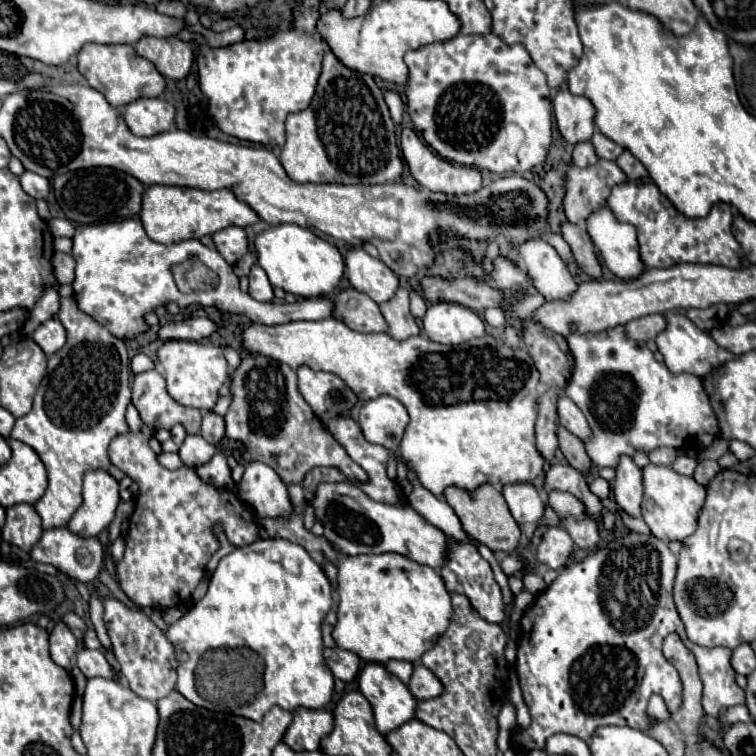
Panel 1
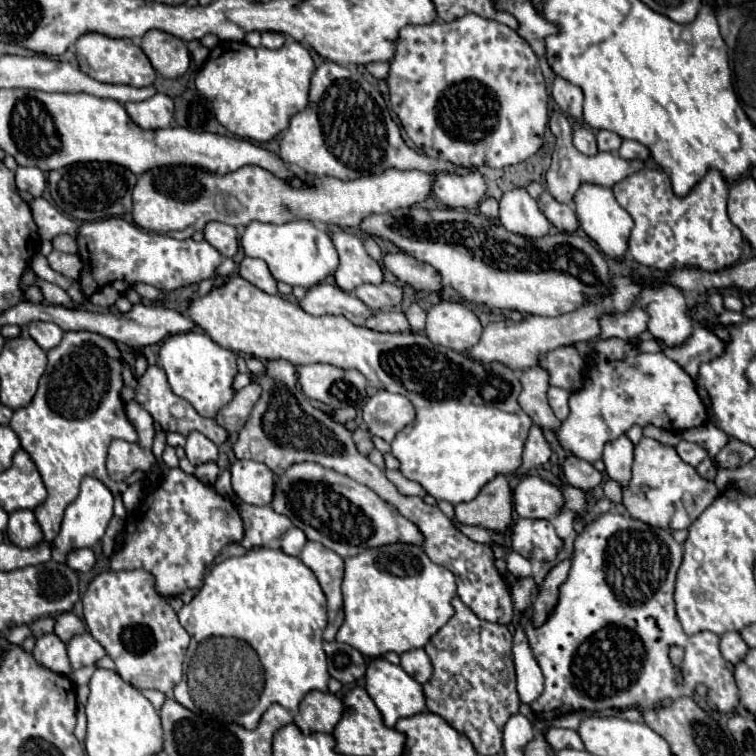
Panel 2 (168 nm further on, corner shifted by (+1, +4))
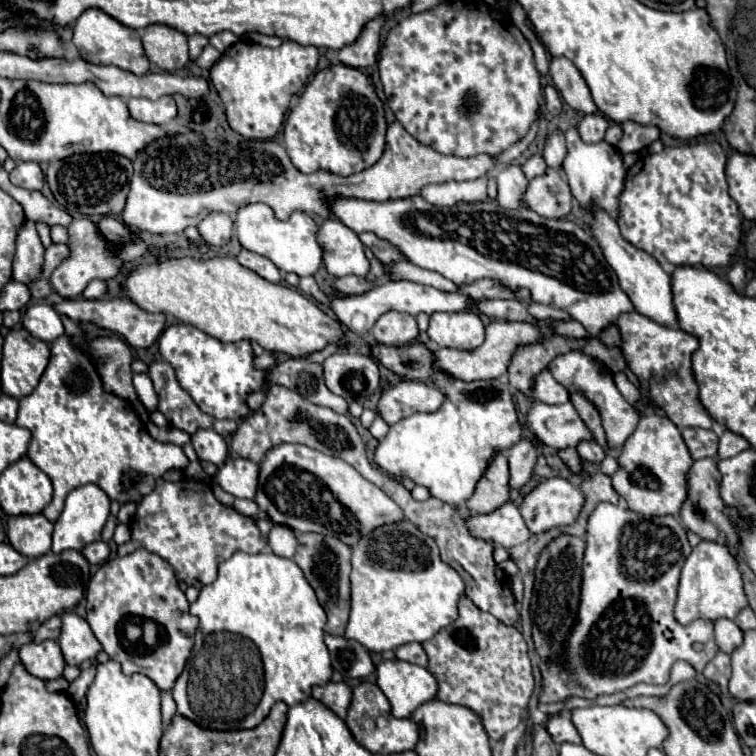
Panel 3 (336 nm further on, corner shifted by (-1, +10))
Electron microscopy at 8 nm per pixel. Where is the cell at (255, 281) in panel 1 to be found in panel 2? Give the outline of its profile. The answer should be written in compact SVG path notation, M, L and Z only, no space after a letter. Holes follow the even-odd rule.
M243 258L239 264L239 276L243 276L267 294L277 294L277 280L271 276L267 264L259 258Z

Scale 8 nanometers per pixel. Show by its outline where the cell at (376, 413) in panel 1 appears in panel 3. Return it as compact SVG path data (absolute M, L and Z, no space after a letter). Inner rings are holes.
M399 382L383 390L377 402L377 414L389 426L393 426L415 412L435 412L441 406L441 402L443 396L435 388L429 388L425 384Z

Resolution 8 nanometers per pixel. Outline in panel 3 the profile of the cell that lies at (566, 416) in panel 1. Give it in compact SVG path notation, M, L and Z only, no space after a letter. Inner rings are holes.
M543 370L533 384L533 398L545 404L565 404L569 402L569 392L559 384L549 370Z

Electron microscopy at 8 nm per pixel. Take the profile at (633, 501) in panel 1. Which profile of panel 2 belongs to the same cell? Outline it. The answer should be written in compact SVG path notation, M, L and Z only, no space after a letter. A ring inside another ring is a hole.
M623 434L623 438L609 442L603 450L603 462L605 462L607 476L617 480L621 486L625 486L631 478L633 442L625 434Z

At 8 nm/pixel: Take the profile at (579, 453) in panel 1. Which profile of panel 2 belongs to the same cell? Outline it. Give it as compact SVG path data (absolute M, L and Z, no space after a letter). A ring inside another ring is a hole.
M535 366L527 372L523 370L521 386L523 390L519 394L519 406L523 408L523 412L533 420L533 424L547 430L555 430L559 426L559 420L555 418L548 403L549 374L545 368Z

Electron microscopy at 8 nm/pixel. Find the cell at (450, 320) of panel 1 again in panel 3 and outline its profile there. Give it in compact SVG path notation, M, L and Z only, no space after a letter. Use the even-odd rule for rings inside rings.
M473 310L435 312L431 314L427 334L441 348L473 350L485 340L485 326Z

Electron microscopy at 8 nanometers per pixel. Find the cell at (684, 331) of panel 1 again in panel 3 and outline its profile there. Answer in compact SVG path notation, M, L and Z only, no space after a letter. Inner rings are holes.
M595 210L595 212L591 212L591 216L593 216L593 222L591 222L593 236L601 244L601 250L605 254L605 258L609 260L611 268L615 270L621 288L627 292L627 296L635 304L635 310L639 314L651 318L653 322L661 324L661 326L675 326L677 324L677 314L675 314L675 308L673 308L671 276L659 266L659 262L653 256L635 248L627 240L623 240L623 236L619 234L619 228L617 228L617 222L609 214L605 214L601 210Z

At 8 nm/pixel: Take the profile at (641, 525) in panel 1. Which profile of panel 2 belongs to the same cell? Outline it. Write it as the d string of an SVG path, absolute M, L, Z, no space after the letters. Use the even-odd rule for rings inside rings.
M607 478L605 484L603 484L603 490L605 490L607 498L611 498L613 502L621 502L621 486L615 480Z

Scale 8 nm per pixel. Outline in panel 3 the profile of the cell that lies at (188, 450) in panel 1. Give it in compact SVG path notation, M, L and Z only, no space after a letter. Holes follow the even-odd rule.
M197 430L191 436L191 444L199 456L199 460L213 462L215 466L223 466L227 458L227 444L225 440L213 430Z

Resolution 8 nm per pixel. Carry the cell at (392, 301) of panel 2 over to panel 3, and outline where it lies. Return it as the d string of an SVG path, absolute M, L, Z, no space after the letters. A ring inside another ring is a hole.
M343 276L343 278L337 278L335 282L335 290L339 294L345 294L345 296L353 296L353 294L365 294L373 288L373 282L369 282L367 278L363 276Z

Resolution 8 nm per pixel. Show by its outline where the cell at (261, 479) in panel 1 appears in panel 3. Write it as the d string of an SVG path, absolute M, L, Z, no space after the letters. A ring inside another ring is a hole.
M231 458L213 480L229 494L253 500L259 486L259 464L245 458Z

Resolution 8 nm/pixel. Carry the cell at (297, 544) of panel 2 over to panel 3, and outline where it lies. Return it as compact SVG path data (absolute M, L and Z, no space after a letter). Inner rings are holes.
M275 524L269 532L269 546L277 556L293 558L295 550L297 550L297 536L289 526Z

